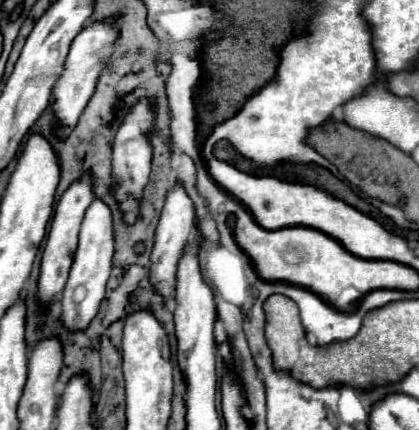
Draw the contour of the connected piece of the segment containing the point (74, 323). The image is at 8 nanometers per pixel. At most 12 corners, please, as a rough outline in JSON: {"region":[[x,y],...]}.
{"region":[[93,200],[61,300],[69,332],[85,330],[105,296],[115,240]]}

